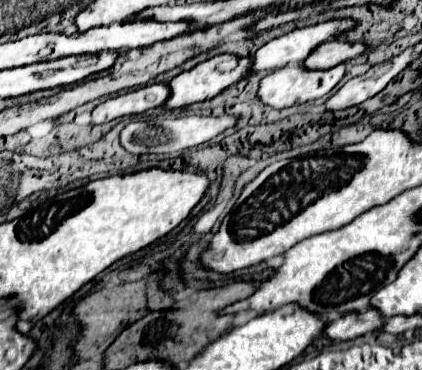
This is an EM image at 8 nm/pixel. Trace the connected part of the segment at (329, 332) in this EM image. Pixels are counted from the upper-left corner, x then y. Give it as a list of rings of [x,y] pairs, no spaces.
[[[369,307],[365,313],[347,313],[337,321],[331,321],[325,329],[325,335],[333,341],[347,341],[379,329],[383,329],[383,315],[379,309]]]

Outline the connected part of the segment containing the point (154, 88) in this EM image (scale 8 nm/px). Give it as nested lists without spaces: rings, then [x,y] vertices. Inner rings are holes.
[[[149,83],[145,87],[133,89],[129,93],[123,93],[99,103],[91,113],[91,123],[99,125],[127,115],[141,115],[149,109],[159,107],[167,97],[169,97],[167,83]]]

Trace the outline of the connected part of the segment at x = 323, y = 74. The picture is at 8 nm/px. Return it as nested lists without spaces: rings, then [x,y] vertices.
[[[339,63],[339,65],[325,69],[325,71],[309,71],[309,69],[303,69],[301,65],[281,67],[261,79],[257,97],[273,109],[285,109],[291,105],[299,105],[299,103],[307,103],[307,101],[315,101],[319,97],[325,97],[343,79],[343,75],[345,75],[345,63]]]

